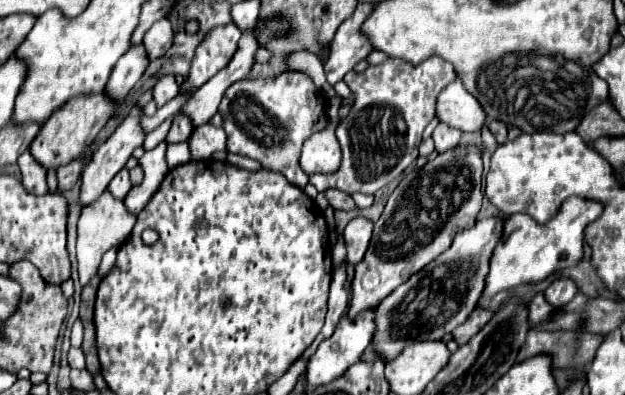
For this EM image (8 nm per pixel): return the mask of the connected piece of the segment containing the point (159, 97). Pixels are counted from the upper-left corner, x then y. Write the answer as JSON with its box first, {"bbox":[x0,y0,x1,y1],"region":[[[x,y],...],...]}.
{"bbox":[153,74,179,106],"region":[[[163,74],[155,88],[153,88],[153,100],[157,106],[163,106],[167,104],[171,98],[175,98],[179,94],[179,84],[175,82],[175,76],[173,74]]]}

